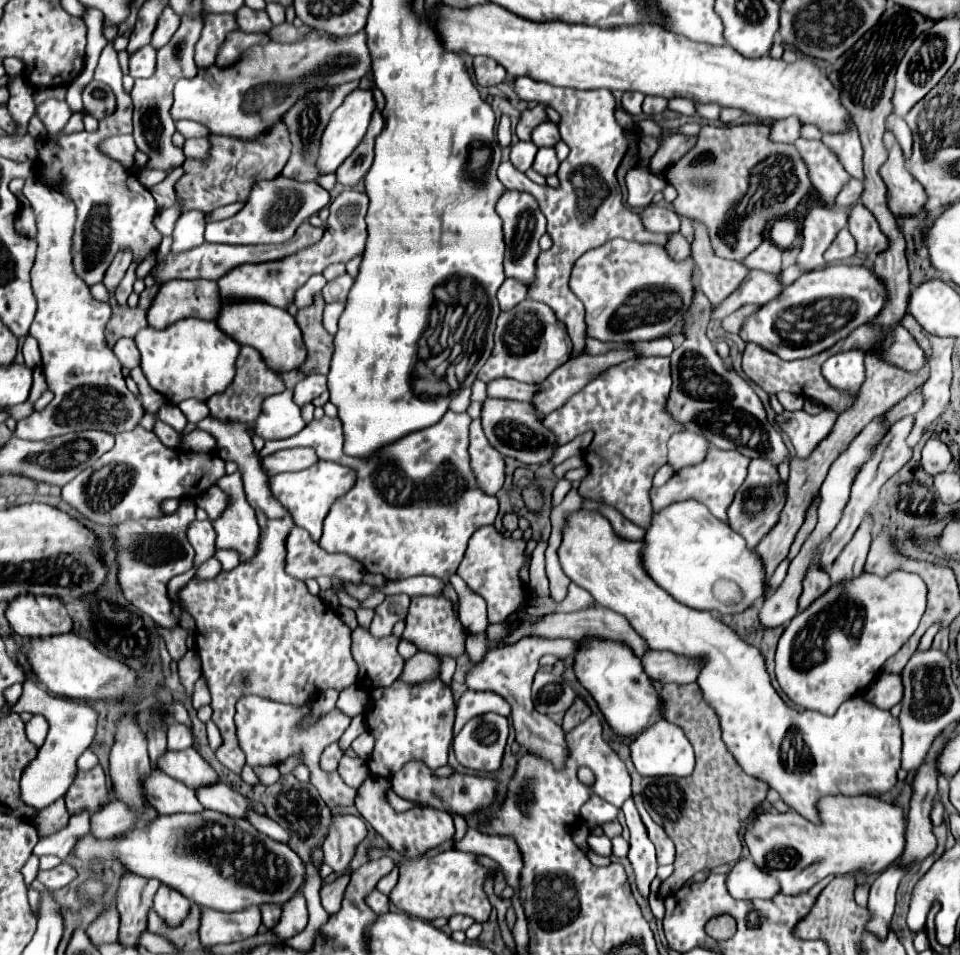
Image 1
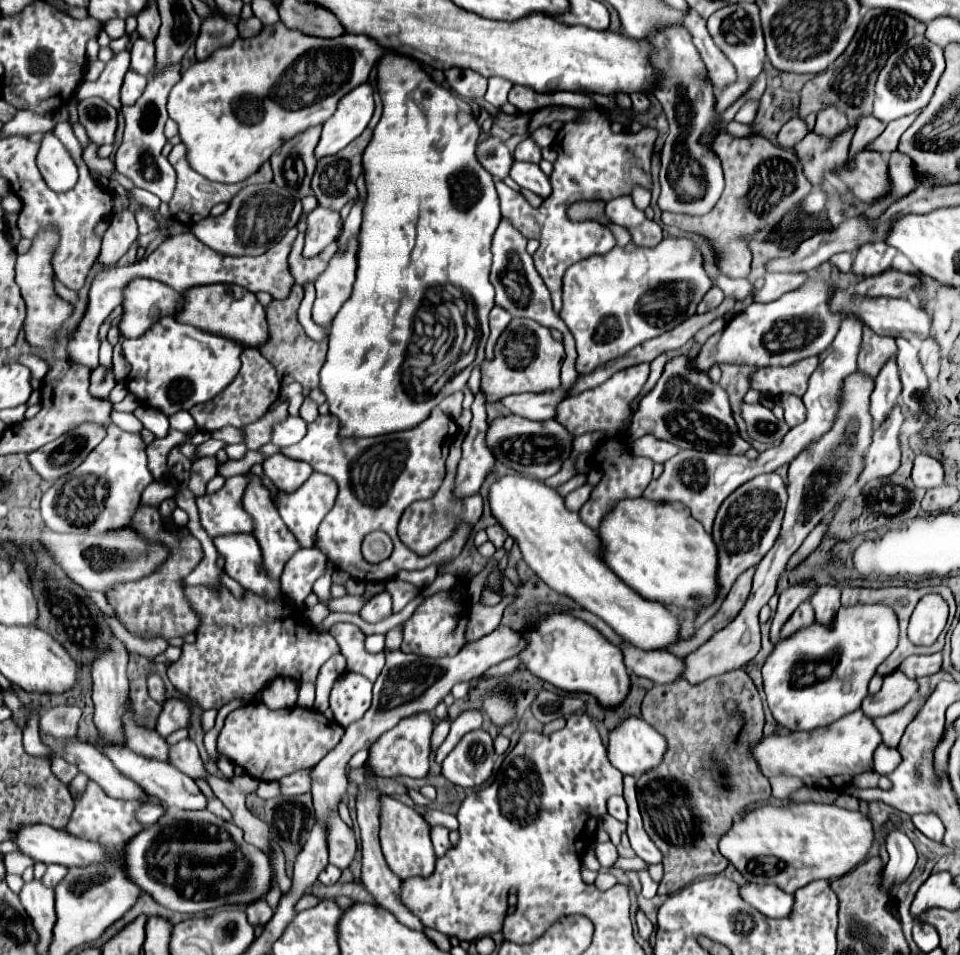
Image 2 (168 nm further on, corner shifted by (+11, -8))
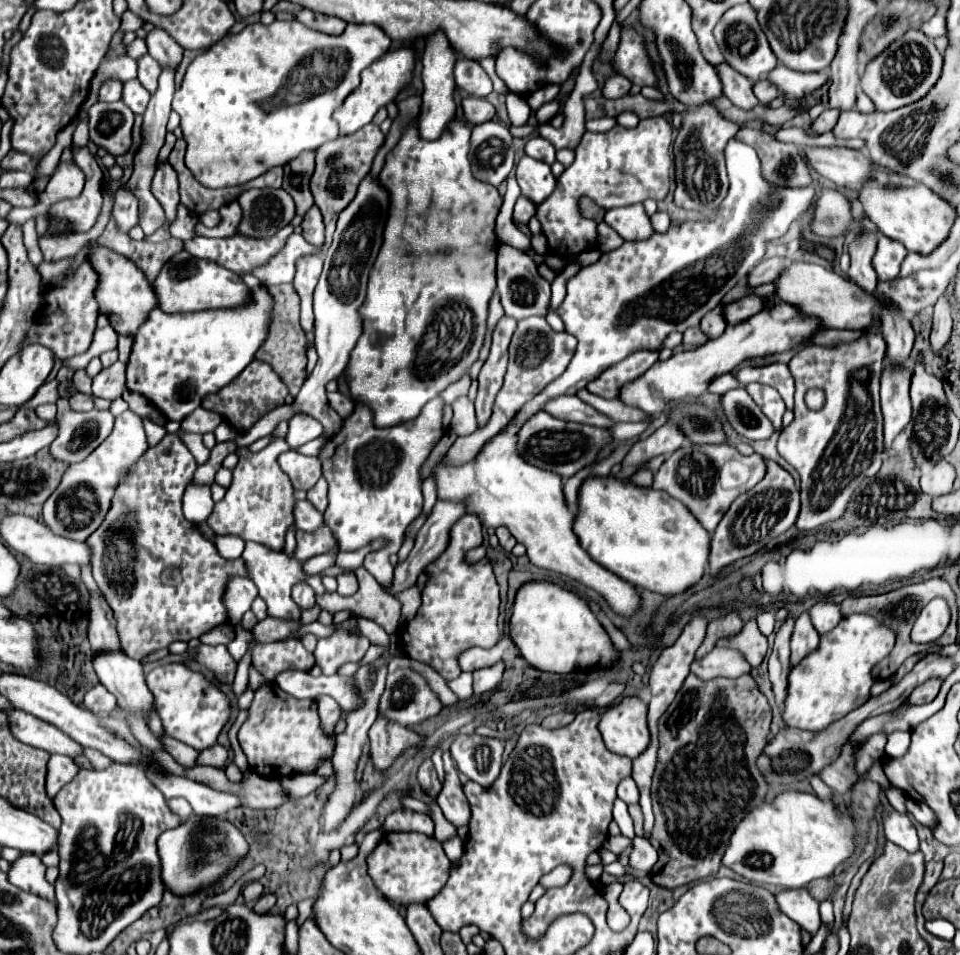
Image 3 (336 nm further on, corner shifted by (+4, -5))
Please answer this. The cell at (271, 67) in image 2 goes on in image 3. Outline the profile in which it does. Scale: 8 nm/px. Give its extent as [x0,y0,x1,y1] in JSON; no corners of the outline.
[173,21,391,189]

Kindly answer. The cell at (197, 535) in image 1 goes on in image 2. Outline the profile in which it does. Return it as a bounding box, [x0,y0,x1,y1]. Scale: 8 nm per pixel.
[186,514,222,588]

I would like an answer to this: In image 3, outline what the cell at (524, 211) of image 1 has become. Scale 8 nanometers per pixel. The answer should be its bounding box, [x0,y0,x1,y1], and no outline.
[497,243,551,319]

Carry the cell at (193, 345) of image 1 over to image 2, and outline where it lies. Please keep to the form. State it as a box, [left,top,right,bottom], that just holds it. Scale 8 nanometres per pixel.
[122,316,242,416]

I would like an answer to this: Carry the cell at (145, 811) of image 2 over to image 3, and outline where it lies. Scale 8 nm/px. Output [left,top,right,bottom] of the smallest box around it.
[167,797,193,819]

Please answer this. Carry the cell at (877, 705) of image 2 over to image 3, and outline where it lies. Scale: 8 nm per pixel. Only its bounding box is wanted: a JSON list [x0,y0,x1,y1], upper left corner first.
[907,679,941,705]

